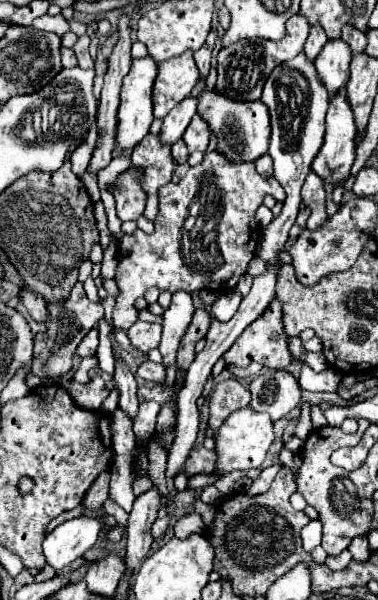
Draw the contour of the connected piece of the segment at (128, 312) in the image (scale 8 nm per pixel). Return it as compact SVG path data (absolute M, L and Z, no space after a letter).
M209 153L211 165L197 165L187 171L187 175L175 185L167 183L163 189L159 189L159 211L155 217L155 233L147 235L143 231L135 231L133 235L121 235L119 231L119 219L117 219L115 199L109 191L101 191L101 201L105 205L105 213L108 219L108 227L111 233L117 235L119 247L121 247L121 259L117 265L117 303L113 309L113 325L121 329L129 329L137 321L137 309L133 307L137 297L143 297L143 293L149 287L159 287L161 291L193 291L193 289L211 289L211 291L225 291L235 289L241 275L247 273L249 261L255 257L257 241L261 235L261 229L257 229L255 223L255 211L263 203L265 195L273 195L275 199L283 201L285 191L279 185L275 177L261 177L255 171L254 162L243 162L241 165L227 161L219 153Z

